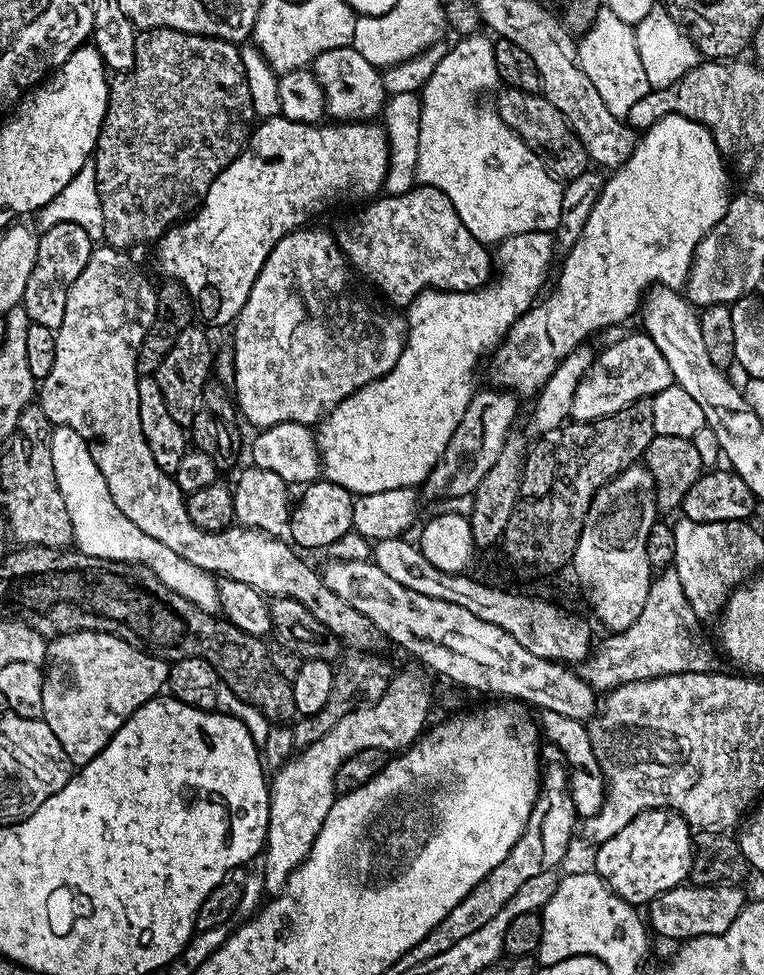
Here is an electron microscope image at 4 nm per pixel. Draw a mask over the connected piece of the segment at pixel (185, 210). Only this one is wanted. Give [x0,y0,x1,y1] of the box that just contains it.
[94,28,252,236]

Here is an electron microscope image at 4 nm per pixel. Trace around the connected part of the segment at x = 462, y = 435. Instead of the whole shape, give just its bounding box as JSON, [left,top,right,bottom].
[422,394,517,501]

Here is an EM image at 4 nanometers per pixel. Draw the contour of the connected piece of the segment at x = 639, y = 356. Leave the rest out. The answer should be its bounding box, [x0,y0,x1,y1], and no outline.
[571,334,673,422]

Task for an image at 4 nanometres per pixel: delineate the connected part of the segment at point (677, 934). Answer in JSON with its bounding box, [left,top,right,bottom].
[646,882,746,942]

